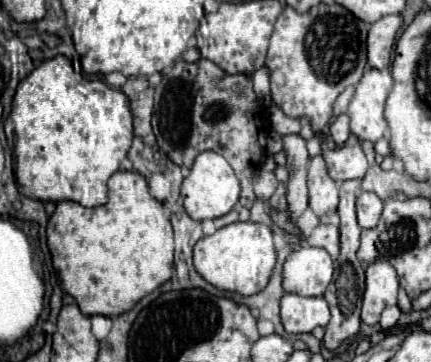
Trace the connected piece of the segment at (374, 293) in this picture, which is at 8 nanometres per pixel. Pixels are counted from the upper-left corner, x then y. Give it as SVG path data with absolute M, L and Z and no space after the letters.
M374 260L366 268L366 288L362 298L362 322L378 324L386 306L396 306L398 276L396 268L386 260Z

